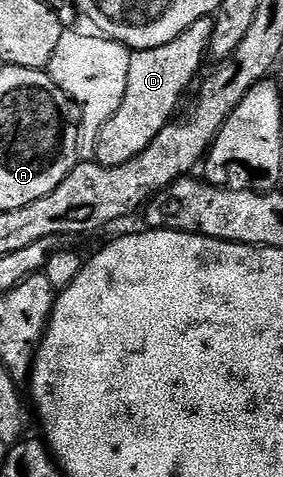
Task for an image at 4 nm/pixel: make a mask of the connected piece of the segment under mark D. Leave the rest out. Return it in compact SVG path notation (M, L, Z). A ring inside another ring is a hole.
M212 17L195 20L187 32L175 36L171 44L159 44L159 48L134 50L129 55L127 68L127 92L123 96L123 104L119 104L119 112L101 129L97 137L97 153L95 160L101 166L118 166L127 164L143 148L163 132L163 128L174 121L177 105L181 97L189 90L193 81L198 81L197 73L201 70L201 61L210 53L213 40Z

